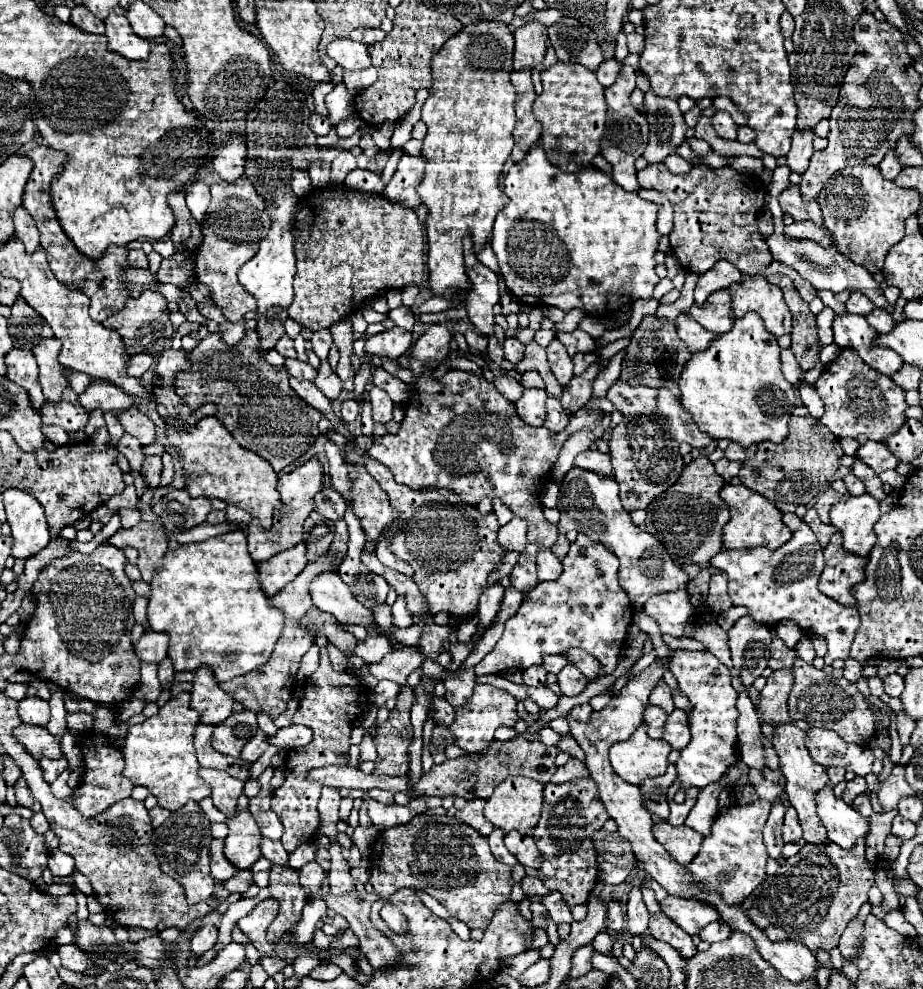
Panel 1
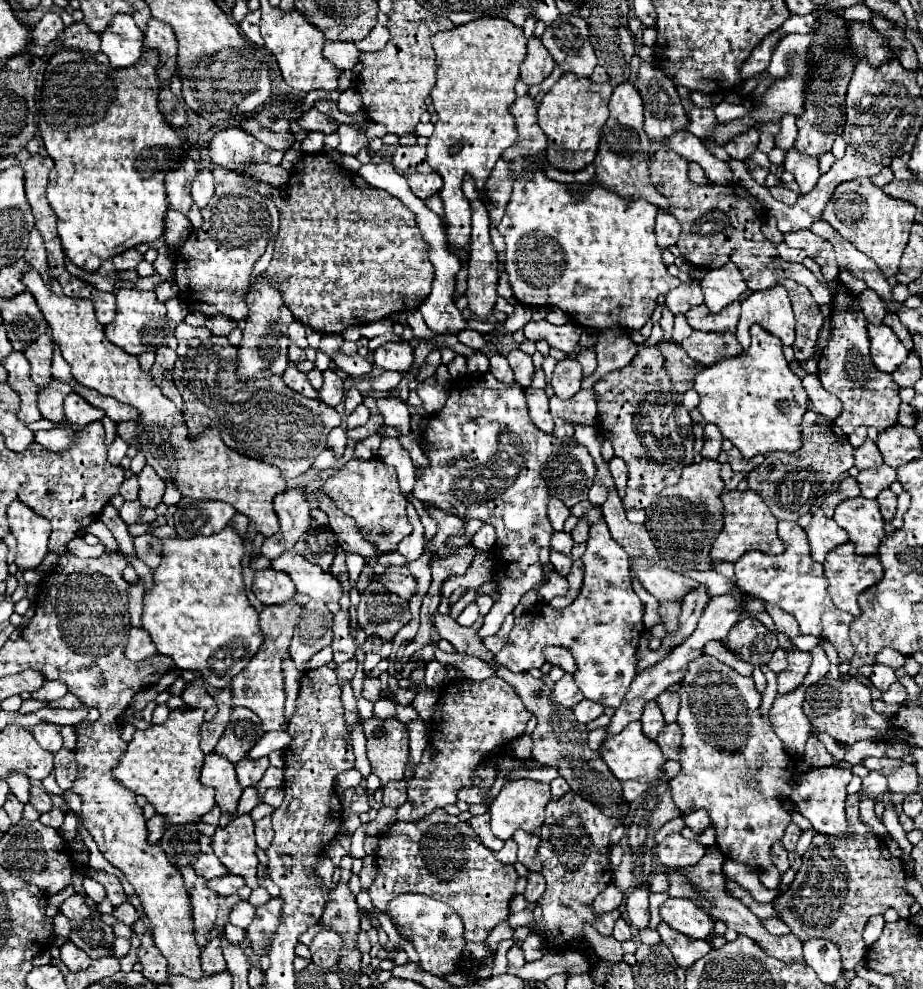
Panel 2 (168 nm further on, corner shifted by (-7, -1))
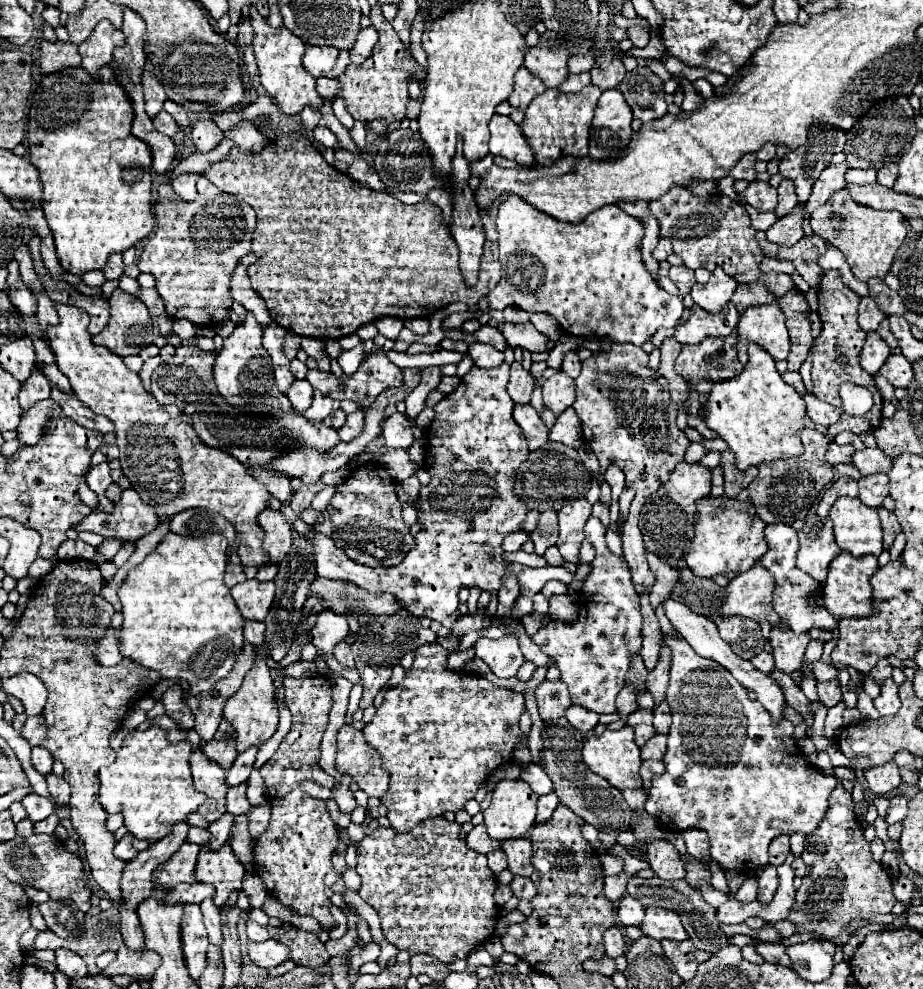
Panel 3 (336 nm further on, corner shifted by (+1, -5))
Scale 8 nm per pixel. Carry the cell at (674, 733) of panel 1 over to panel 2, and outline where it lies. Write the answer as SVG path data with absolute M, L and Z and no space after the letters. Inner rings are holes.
M676 722L666 724L666 726L662 728L662 732L658 734L656 742L658 742L660 750L664 752L664 756L666 756L668 760L678 760L678 756L680 756L682 732L680 732L680 728L678 728L678 724L676 724Z

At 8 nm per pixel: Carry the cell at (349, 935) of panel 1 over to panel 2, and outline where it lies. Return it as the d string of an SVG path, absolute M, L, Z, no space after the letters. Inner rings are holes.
M332 930L318 932L310 944L312 962L322 970L336 970L342 950L342 938L338 938L338 934Z

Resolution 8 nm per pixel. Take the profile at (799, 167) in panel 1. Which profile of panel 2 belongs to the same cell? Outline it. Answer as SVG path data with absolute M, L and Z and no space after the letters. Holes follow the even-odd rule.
M792 148L790 152L786 152L786 160L784 160L784 170L792 172L796 178L796 184L800 186L802 194L810 192L818 178L820 178L820 168L818 168L818 158L814 156L806 156L802 152L798 152L796 148Z

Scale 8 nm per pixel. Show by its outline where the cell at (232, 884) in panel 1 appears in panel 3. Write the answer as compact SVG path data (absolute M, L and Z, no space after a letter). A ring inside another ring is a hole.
M178 884L174 886L166 896L164 896L164 902L166 904L200 904L202 898L212 898L214 890L210 888L210 884Z

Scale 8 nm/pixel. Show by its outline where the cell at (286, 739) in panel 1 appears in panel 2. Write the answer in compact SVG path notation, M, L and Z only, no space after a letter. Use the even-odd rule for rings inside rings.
M278 730L278 732L266 732L262 736L262 740L248 752L250 758L262 758L268 756L274 750L286 750L292 744L292 736L286 730Z

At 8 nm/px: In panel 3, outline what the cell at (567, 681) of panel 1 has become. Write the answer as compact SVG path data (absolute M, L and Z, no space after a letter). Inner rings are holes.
M544 680L536 688L534 696L536 696L536 704L538 704L538 712L540 712L542 722L558 720L560 716L564 716L564 710L568 706L572 706L570 696L568 696L568 688L562 680L558 680L558 682Z

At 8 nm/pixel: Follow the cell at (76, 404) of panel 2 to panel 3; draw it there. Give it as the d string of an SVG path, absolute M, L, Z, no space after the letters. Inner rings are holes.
M46 398L42 402L36 402L30 410L22 410L22 418L16 428L20 446L38 444L38 440L42 436L42 428L46 426L46 420L50 420L48 410L54 410L54 408L60 410L60 406L52 398Z

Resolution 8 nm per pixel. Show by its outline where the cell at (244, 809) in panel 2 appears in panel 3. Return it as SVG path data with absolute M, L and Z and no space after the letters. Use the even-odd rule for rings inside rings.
M224 814L220 820L216 820L216 822L212 822L212 824L208 826L210 840L206 842L206 846L208 846L210 850L214 850L214 848L218 848L218 850L220 850L220 848L228 842L228 832L230 832L232 820L234 820L234 816Z

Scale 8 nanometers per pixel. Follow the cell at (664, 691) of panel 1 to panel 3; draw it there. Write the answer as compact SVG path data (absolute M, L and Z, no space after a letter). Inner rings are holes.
M666 702L654 706L654 728L656 728L656 734L668 734L670 724L672 724L670 706Z

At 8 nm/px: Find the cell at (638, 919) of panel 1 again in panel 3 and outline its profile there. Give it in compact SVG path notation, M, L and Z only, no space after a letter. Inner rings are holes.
M624 896L618 902L618 916L620 916L622 924L638 926L642 922L642 916L644 916L644 906L640 904L640 900L636 900L632 896Z

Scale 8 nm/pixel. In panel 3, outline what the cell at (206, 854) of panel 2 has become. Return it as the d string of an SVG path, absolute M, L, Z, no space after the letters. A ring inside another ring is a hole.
M182 844L182 848L164 864L154 870L154 886L170 890L180 882L196 882L194 880L194 864L198 858L198 844Z

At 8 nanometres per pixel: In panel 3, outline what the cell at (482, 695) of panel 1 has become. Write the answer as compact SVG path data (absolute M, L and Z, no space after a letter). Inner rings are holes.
M440 644L418 646L404 682L386 692L374 720L362 730L390 774L390 788L380 802L388 808L386 816L396 832L448 810L458 812L492 770L512 762L514 750L524 740L518 726L524 696L468 672L450 670L448 654Z

